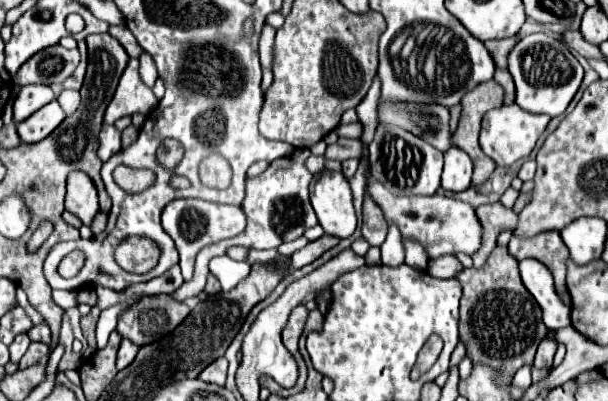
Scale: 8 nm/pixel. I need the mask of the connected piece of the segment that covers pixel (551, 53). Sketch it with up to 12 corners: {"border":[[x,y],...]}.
{"border":[[521,38],[509,54],[515,102],[565,112],[583,66],[561,40]]}

